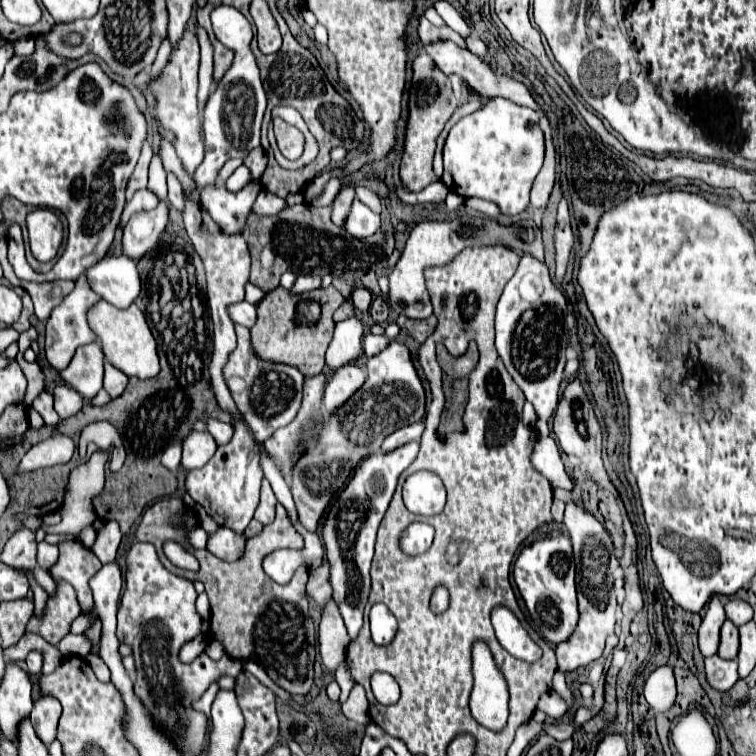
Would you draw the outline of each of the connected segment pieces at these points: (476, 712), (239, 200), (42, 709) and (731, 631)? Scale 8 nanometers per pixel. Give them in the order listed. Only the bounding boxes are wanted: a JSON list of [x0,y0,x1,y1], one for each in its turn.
[[470,642,508,730],[200,182,262,234],[30,698,62,746],[718,620,738,660]]

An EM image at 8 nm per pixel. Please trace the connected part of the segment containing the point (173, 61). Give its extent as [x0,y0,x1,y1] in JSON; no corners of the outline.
[150,30,204,176]

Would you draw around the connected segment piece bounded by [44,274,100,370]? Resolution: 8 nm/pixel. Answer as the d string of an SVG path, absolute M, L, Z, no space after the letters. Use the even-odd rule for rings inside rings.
M82 274L78 280L76 280L76 288L64 298L64 302L60 306L56 306L48 318L48 324L46 324L46 342L44 342L44 350L46 350L46 358L48 362L56 368L56 370L64 370L64 366L70 364L74 352L78 346L82 344L88 344L88 342L94 342L96 340L96 334L90 330L88 326L88 320L86 320L86 314L88 310L100 300L100 296L90 290L88 282L86 282L86 276Z

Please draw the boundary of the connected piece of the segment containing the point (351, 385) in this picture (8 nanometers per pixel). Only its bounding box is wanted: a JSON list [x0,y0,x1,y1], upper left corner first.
[324,362,366,414]

